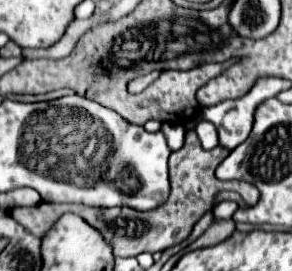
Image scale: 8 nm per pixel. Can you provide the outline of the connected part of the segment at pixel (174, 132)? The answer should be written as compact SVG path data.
M163 123L161 131L165 133L167 137L167 143L171 147L171 151L177 151L183 147L185 143L185 129L181 125L171 125L171 123Z

